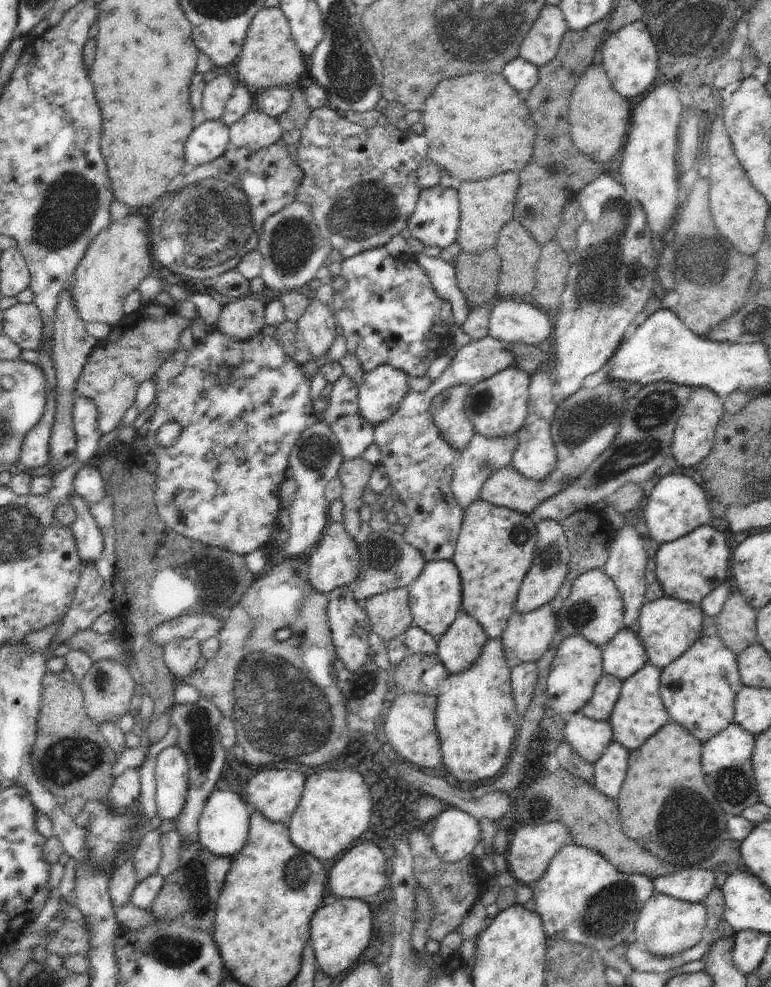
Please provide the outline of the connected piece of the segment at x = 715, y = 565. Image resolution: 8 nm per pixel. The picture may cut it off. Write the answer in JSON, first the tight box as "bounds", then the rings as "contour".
{"bounds":[654,524,731,604],"contour":[[[706,524],[678,540],[660,545],[654,556],[654,577],[658,578],[665,596],[691,604],[700,604],[714,588],[718,588],[727,580],[728,562],[731,556],[725,535],[710,524]]]}

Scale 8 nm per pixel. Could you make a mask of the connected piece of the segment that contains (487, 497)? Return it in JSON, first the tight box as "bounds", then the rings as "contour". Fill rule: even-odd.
{"bounds":[480,379,629,517],"contour":[[[608,379],[596,388],[583,386],[575,394],[563,400],[556,408],[552,420],[552,441],[558,456],[558,464],[553,472],[542,481],[536,481],[525,478],[512,468],[512,464],[508,464],[506,468],[500,468],[497,472],[492,472],[490,478],[486,478],[486,483],[480,492],[480,499],[530,517],[538,504],[560,494],[564,488],[572,486],[618,436],[620,418],[624,416],[626,404],[628,404],[624,393],[629,386],[629,382]]]}

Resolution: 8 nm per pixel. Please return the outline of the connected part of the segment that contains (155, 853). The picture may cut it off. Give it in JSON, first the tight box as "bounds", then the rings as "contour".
{"bounds":[132,830,161,884],"contour":[[[152,830],[142,838],[138,850],[132,856],[134,872],[136,872],[136,884],[153,876],[161,864],[160,830]]]}

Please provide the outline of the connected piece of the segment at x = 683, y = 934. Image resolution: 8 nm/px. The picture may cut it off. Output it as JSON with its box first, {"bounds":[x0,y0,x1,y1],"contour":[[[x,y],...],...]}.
{"bounds":[629,894,707,956],"contour":[[[652,894],[640,910],[629,941],[644,943],[647,952],[658,956],[674,956],[696,946],[702,940],[706,924],[707,911],[703,903],[682,901],[666,894]]]}

